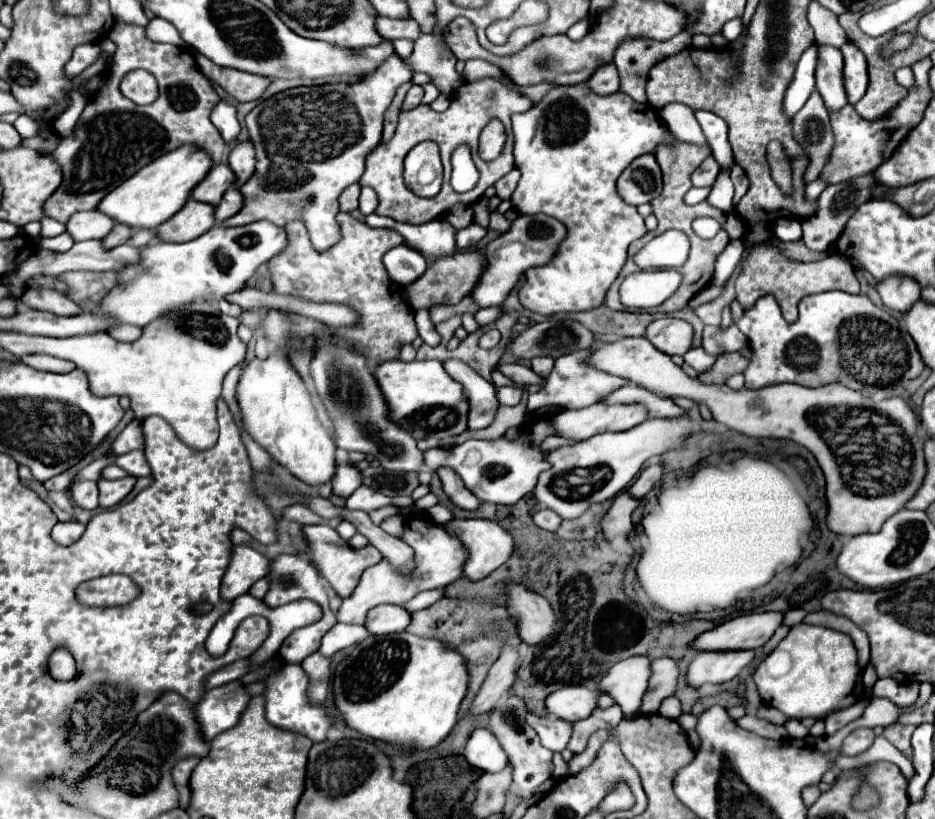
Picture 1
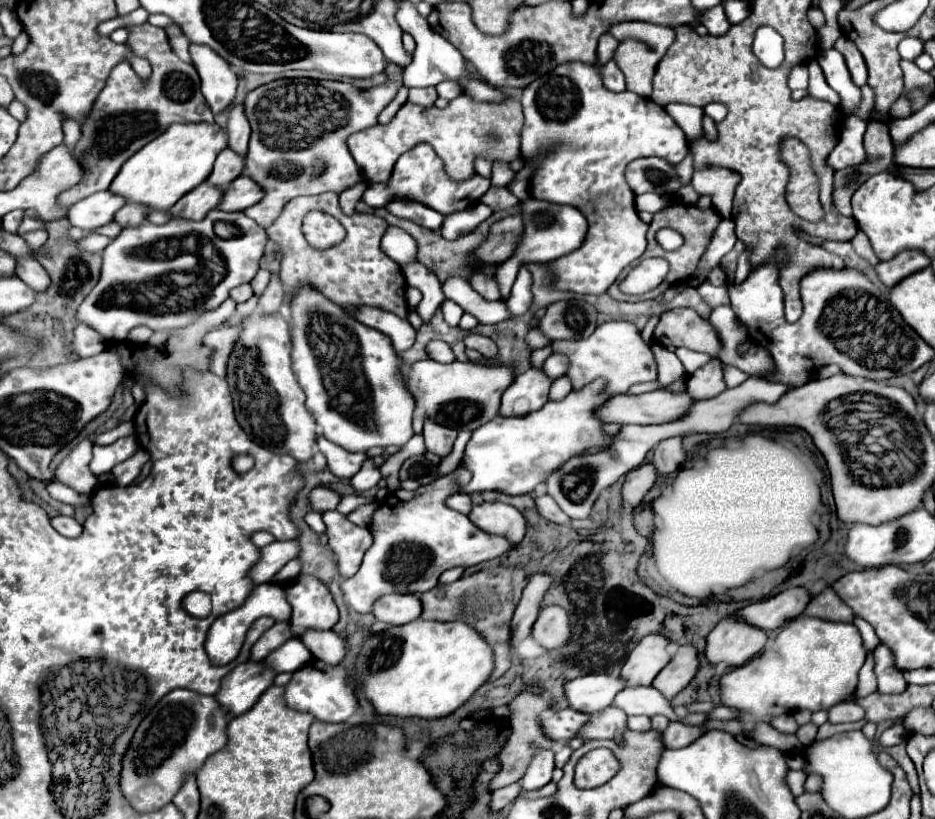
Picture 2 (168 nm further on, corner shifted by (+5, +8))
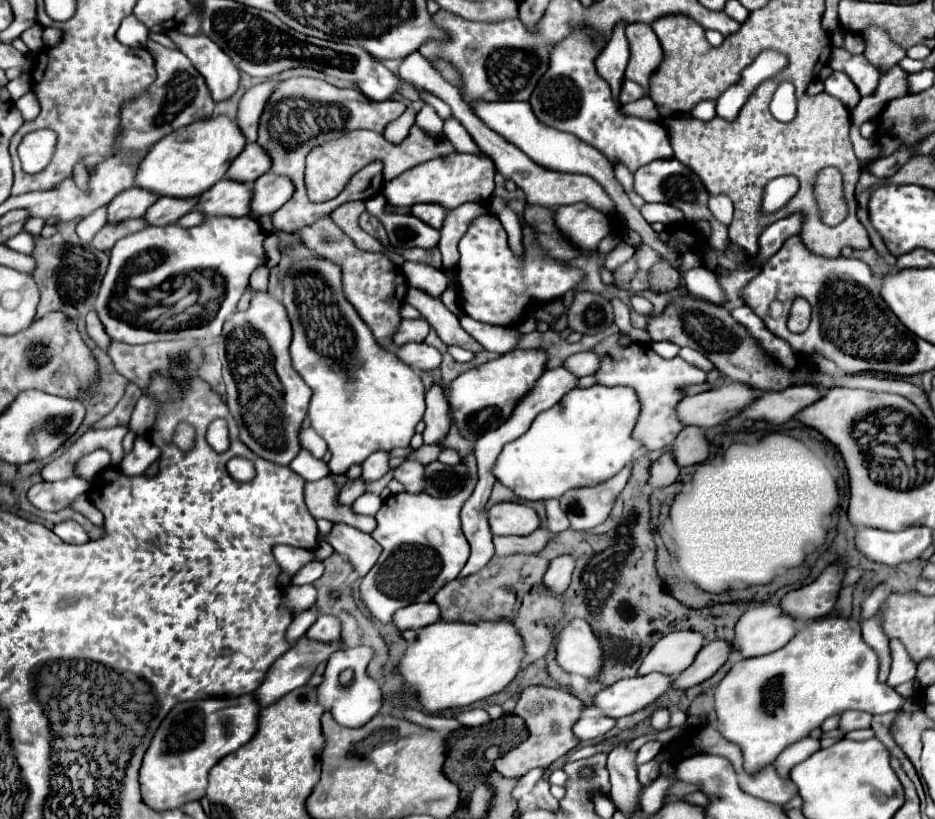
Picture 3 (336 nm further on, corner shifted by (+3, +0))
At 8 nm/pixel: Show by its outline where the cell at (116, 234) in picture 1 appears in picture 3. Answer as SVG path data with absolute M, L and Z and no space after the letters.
M160 197L152 209L144 215L144 219L150 225L168 225L176 223L182 215L194 211L198 205L198 197L188 197L188 199L176 199L176 197Z

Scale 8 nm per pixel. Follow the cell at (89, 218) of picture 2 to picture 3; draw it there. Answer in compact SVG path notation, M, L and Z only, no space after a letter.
M140 187L126 189L110 201L108 221L118 223L132 217L144 217L148 207L152 207L158 201L158 197L160 195L152 193L150 189L140 189Z

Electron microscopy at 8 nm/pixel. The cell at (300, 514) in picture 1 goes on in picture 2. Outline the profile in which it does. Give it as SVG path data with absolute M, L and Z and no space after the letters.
M316 487L310 491L308 495L308 505L312 511L318 511L318 513L326 513L326 511L332 511L336 509L336 505L340 503L340 495L326 489L326 487Z

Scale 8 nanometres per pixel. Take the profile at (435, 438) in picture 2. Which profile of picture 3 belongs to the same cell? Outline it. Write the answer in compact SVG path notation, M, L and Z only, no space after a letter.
M434 383L426 391L426 413L424 413L424 443L442 443L450 429L450 405L442 385Z

